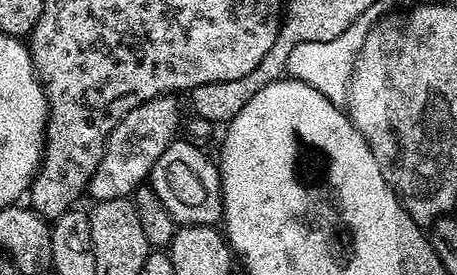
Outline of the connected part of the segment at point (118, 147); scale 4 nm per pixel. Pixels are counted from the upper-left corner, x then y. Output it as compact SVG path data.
M172 95L156 96L131 110L111 130L105 143L103 158L95 170L87 189L90 201L123 200L132 197L138 188L149 179L149 172L159 162L159 154L167 150L167 146L178 135L177 104Z

